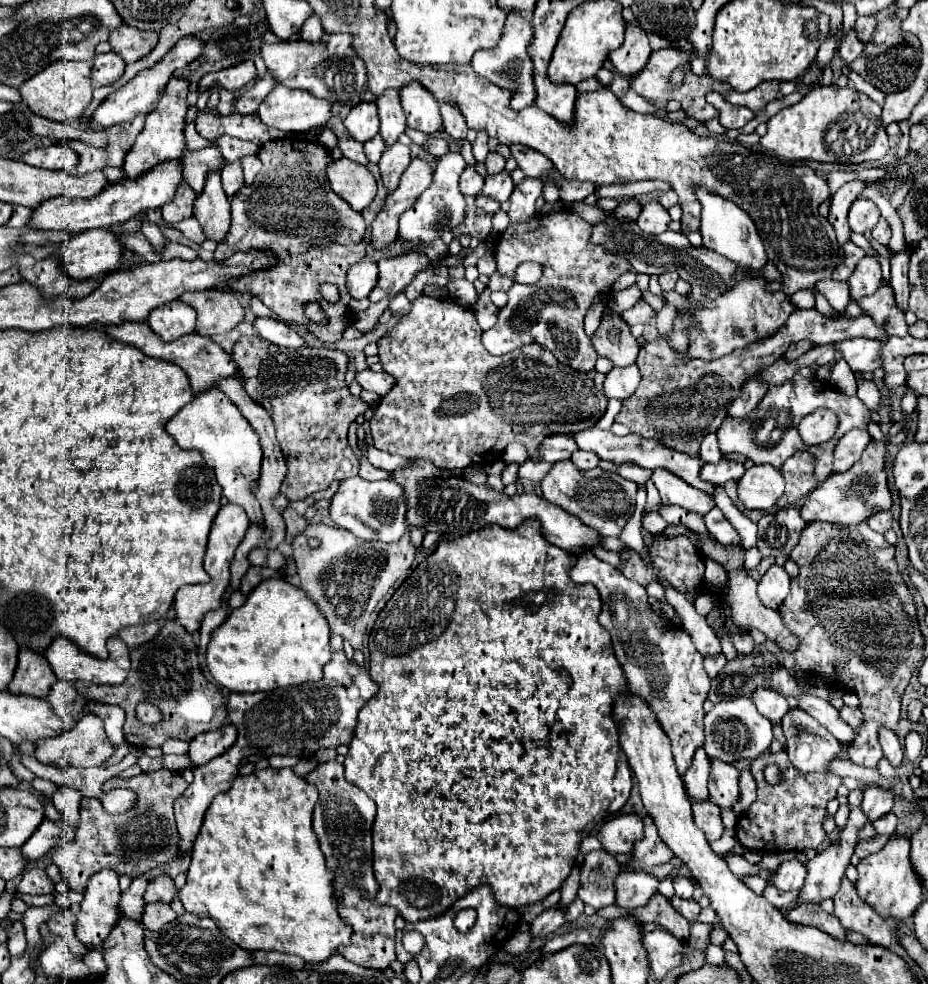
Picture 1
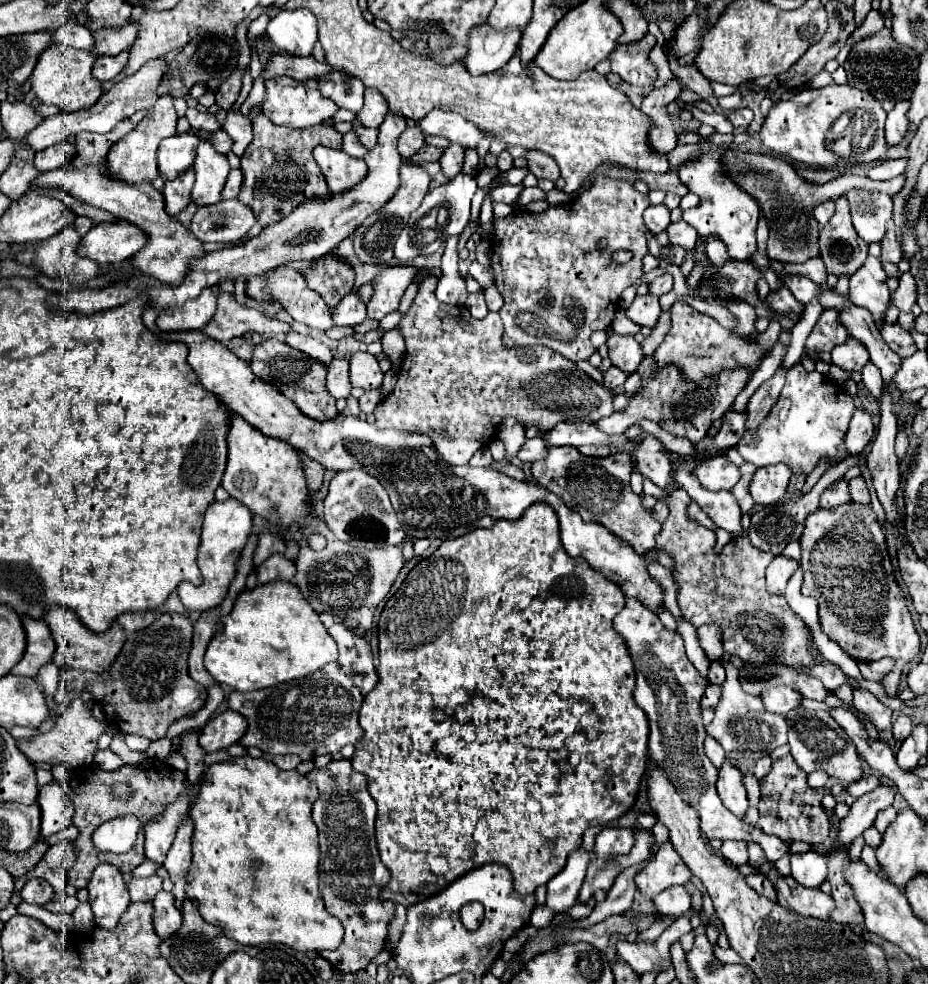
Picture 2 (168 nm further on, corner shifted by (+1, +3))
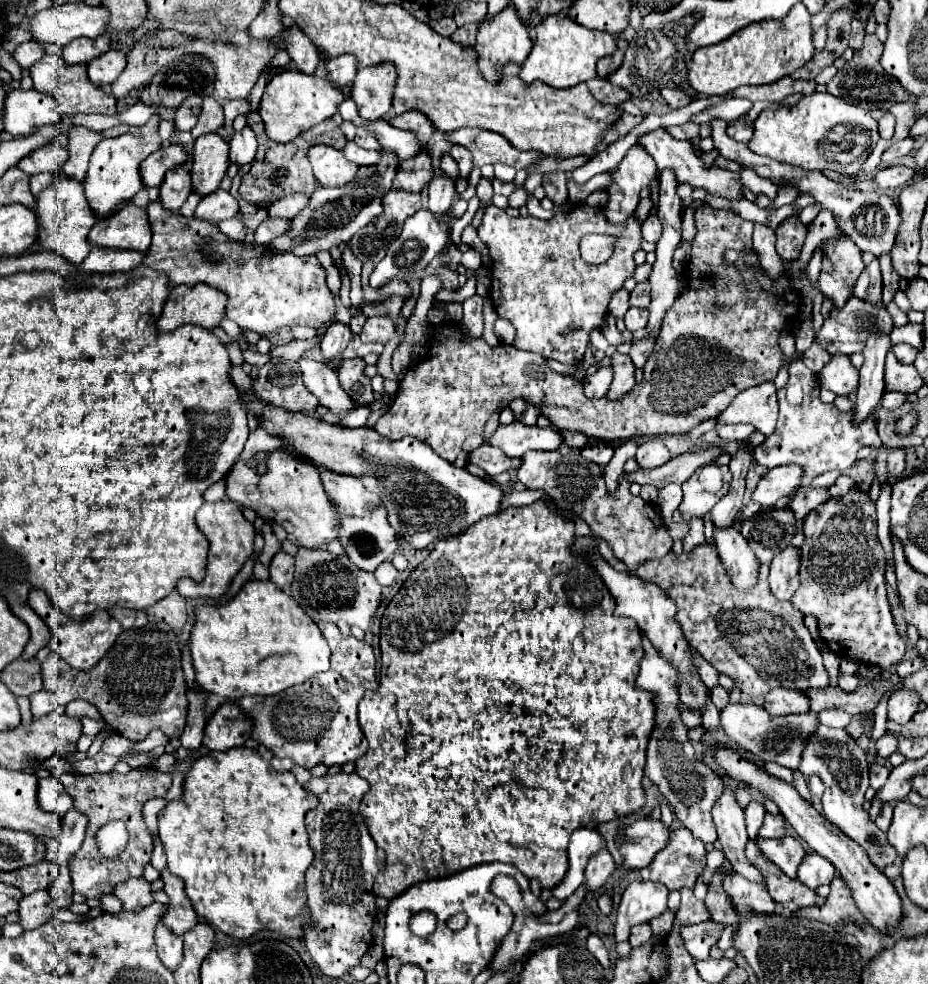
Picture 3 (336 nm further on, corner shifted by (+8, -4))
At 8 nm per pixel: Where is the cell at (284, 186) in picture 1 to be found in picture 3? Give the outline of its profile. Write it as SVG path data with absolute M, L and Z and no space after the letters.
M250 112L246 118L248 118L248 126L254 130L256 140L258 140L258 152L256 152L256 158L252 162L252 168L248 174L244 174L242 184L240 184L240 194L250 204L276 200L276 198L296 194L296 192L312 194L316 190L318 182L316 182L312 170L308 168L308 160L306 160L308 148L312 148L314 144L330 144L334 148L344 148L344 144L346 144L346 136L342 134L340 126L334 124L334 120L324 120L322 124L302 132L302 136L294 138L292 142L278 144L266 136L266 132L262 128L262 118L256 112Z

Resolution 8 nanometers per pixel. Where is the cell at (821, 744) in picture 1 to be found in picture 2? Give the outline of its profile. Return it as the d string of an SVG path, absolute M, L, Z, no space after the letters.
M797 707L787 715L787 725L789 725L791 755L793 755L795 763L805 773L811 773L811 769L823 769L831 777L839 779L845 785L861 779L863 761L857 755L857 751L855 751L851 739L847 737L847 733L829 717L829 713L825 713L825 711L807 711L803 707Z

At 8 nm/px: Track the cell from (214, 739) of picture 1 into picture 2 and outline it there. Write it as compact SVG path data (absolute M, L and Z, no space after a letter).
M235 711L219 713L201 731L199 745L201 749L207 749L207 753L227 749L245 735L245 729L247 729L247 721L239 713Z

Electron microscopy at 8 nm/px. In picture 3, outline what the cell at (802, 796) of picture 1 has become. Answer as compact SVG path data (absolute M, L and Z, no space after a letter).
M766 814L764 818L764 824L758 832L760 838L776 838L776 836L784 836L786 834L786 822L782 816L772 816L772 814Z

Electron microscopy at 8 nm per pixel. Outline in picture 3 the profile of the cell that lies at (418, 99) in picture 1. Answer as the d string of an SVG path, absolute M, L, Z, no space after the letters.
M460 128L450 136L454 144L462 144L472 152L476 166L504 162L510 166L518 166L518 170L528 170L544 158L538 156L538 152L518 152L504 136L486 132L482 128Z

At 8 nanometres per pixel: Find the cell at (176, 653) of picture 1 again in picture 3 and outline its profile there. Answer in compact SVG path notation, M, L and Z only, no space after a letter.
M148 624L138 630L124 630L106 656L88 672L70 668L56 652L42 664L44 690L54 694L56 704L86 700L98 708L106 724L132 742L140 742L150 730L160 728L166 736L178 738L186 726L186 684L176 634L168 624Z

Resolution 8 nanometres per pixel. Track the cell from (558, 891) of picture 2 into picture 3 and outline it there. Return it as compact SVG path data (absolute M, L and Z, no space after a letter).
M578 828L572 838L570 838L570 846L568 846L568 858L570 858L570 868L568 874L564 876L564 880L552 890L552 896L566 900L584 880L584 866L590 860L592 854L596 854L598 850L606 848L606 838L596 830L596 828Z

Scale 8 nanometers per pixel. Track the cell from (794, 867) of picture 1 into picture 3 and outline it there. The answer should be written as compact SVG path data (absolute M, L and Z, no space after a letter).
M818 852L806 854L798 870L798 880L812 890L816 890L822 884L830 884L834 876L836 876L834 864L830 864L830 860L826 860L824 856L818 856Z

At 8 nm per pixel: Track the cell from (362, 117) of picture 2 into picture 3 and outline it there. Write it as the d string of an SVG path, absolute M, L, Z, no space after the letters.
M380 64L374 68L358 70L358 76L352 84L350 98L358 106L358 114L364 120L378 120L392 108L392 88L394 88L394 64Z

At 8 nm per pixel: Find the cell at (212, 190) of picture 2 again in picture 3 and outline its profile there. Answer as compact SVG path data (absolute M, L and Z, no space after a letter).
M218 132L202 134L192 148L192 188L208 196L218 190L220 180L226 176L228 162L228 142Z

